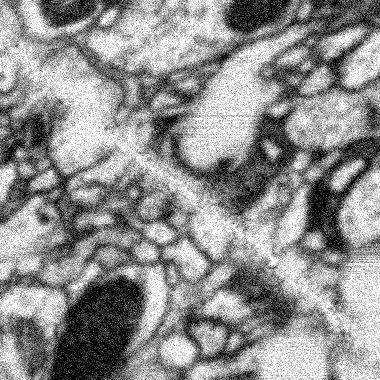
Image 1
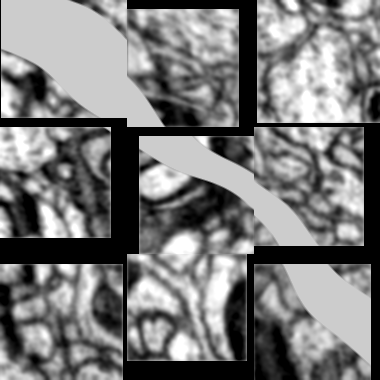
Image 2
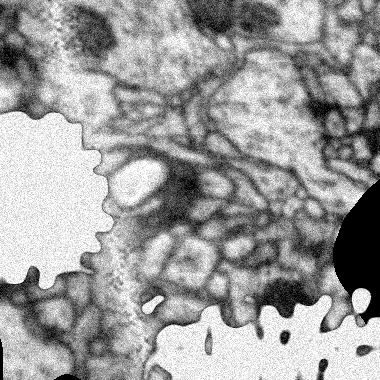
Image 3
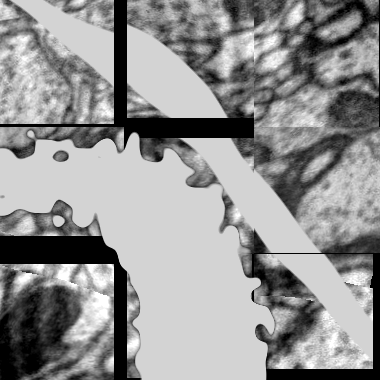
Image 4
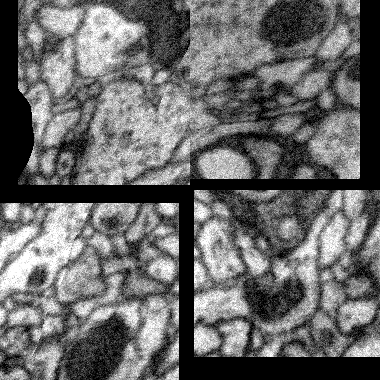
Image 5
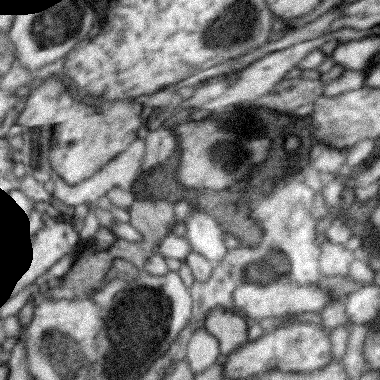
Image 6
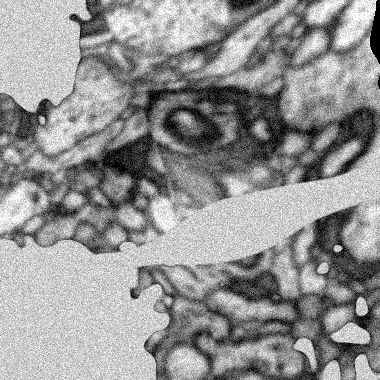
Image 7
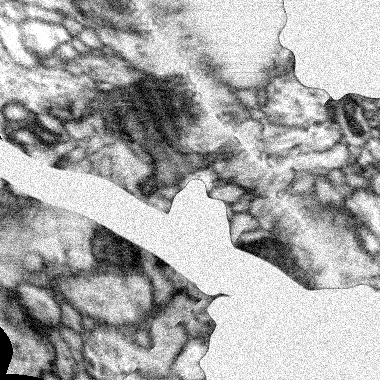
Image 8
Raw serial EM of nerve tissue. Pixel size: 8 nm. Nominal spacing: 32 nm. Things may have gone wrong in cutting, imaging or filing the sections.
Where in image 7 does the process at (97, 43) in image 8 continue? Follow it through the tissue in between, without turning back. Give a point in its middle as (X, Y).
(285, 27)

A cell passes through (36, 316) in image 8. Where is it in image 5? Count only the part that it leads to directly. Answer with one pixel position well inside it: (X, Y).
(351, 317)

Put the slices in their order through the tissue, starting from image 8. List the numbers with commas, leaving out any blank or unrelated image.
8, 6, 7, 1, 2, 4, 3, 5

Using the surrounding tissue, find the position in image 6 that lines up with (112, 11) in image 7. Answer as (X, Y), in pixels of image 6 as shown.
(77, 53)

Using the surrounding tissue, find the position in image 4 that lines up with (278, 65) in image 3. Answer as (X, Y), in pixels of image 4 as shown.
(9, 45)

